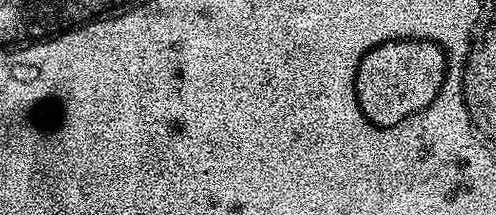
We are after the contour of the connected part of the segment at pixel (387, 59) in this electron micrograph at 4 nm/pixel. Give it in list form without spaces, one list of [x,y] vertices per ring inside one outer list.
[[[403,38],[369,50],[357,70],[354,87],[361,110],[377,126],[391,126],[427,107],[439,94],[446,75],[446,54],[435,42]]]

